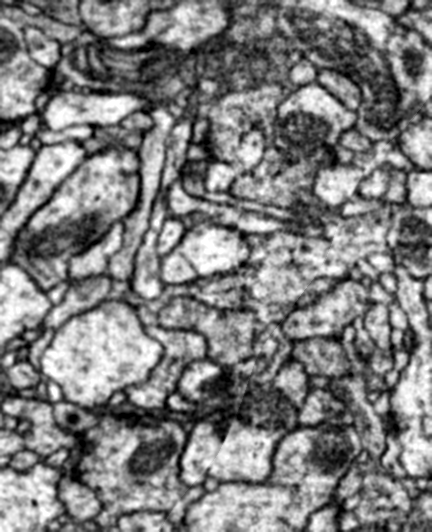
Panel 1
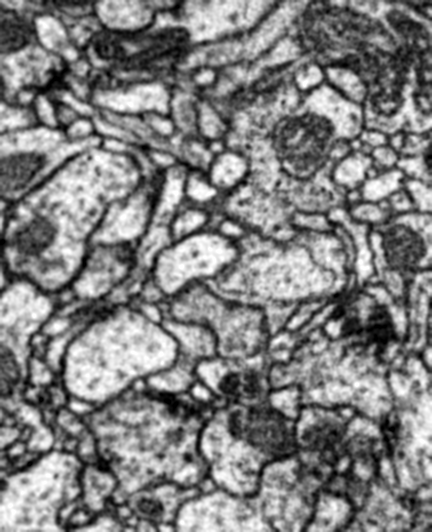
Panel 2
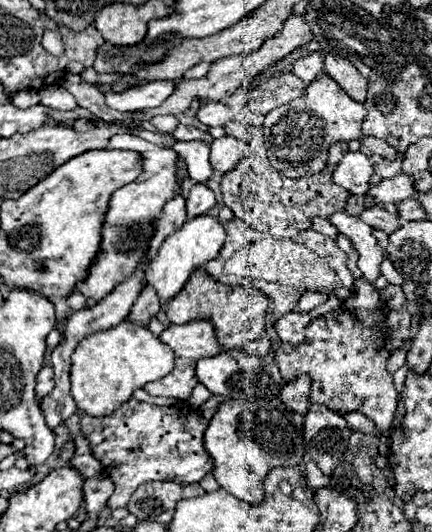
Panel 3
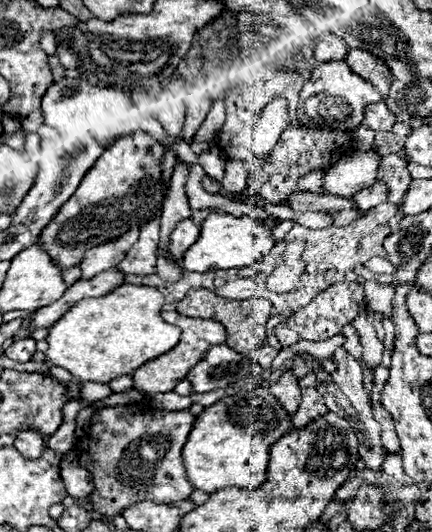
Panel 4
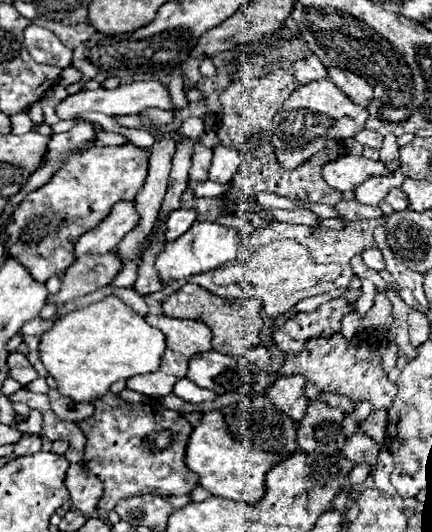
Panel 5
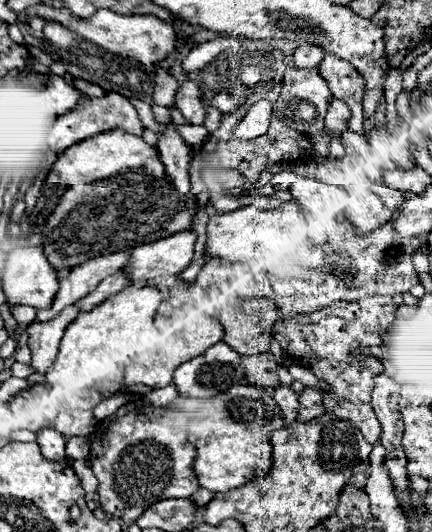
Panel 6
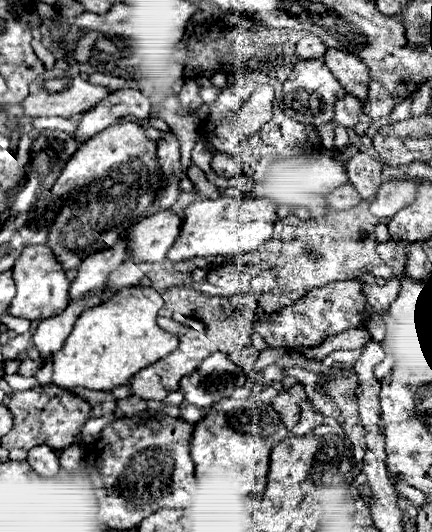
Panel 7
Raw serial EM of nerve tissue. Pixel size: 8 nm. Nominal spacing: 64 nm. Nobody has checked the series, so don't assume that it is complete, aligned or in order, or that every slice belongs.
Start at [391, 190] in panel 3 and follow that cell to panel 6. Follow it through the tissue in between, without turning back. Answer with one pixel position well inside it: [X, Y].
[370, 212]

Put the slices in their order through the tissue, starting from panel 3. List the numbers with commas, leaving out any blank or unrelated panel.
3, 2, 5, 1, 4, 7, 6

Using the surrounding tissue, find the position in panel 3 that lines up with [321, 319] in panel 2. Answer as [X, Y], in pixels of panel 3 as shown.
[329, 308]

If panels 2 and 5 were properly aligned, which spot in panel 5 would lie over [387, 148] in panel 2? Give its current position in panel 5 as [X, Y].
[390, 153]

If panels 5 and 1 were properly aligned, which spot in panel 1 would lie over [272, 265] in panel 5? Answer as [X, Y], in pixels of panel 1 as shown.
[266, 276]

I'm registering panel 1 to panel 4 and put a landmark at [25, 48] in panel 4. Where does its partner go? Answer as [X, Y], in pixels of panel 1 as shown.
[17, 59]

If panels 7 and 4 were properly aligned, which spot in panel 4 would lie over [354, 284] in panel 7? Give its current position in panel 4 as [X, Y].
[362, 282]

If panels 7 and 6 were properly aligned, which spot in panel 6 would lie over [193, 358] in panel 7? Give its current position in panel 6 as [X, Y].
[197, 347]

